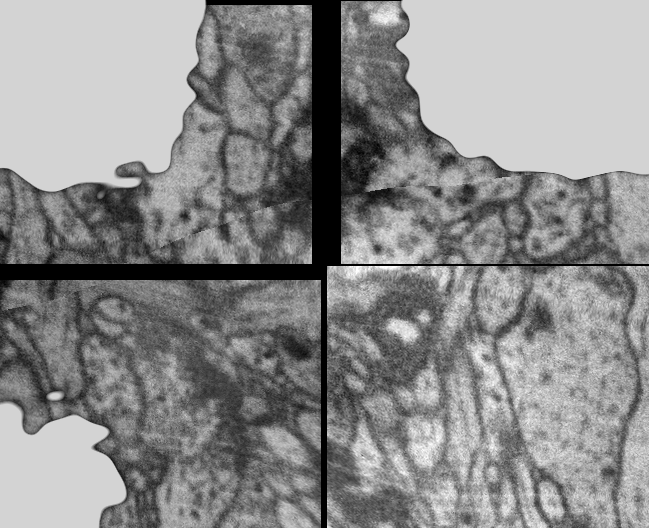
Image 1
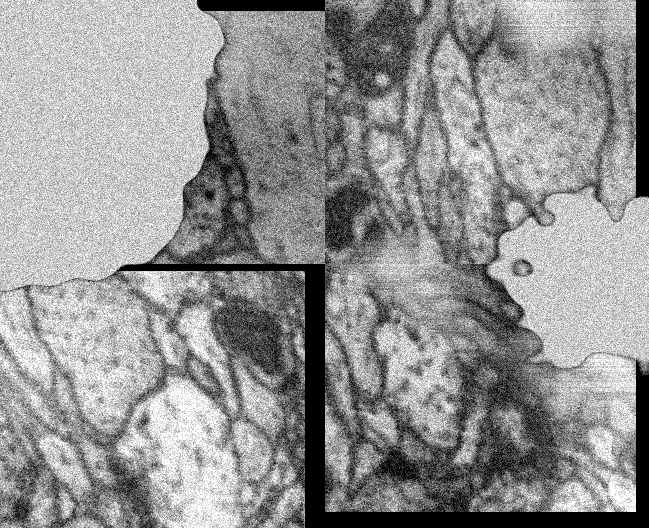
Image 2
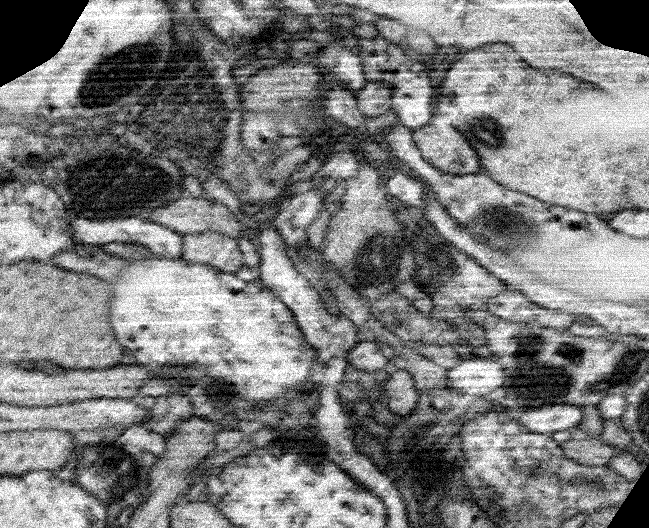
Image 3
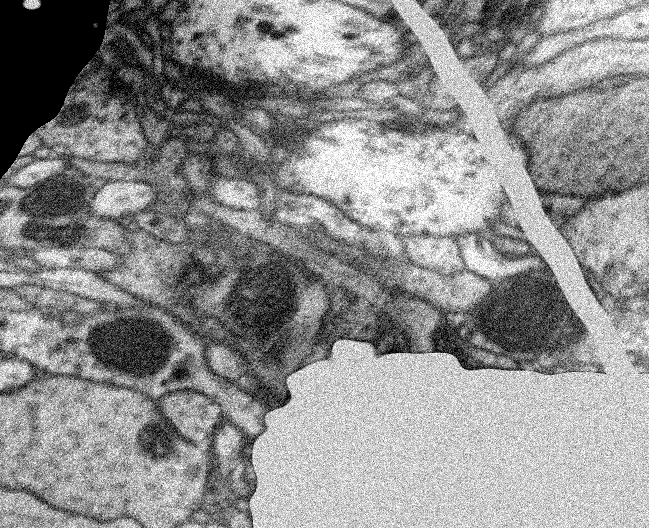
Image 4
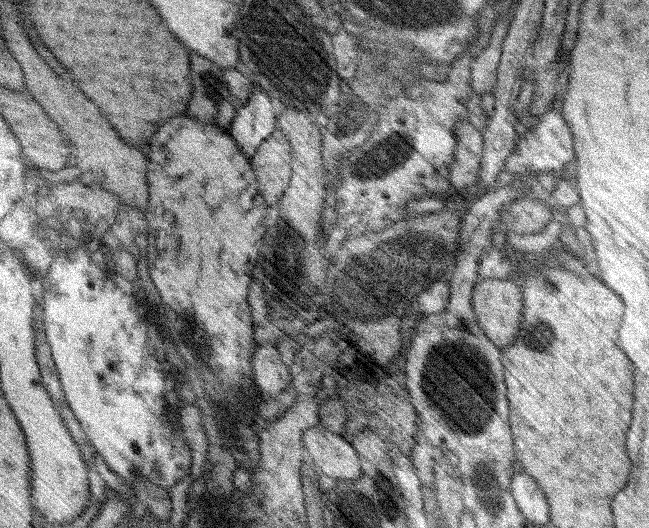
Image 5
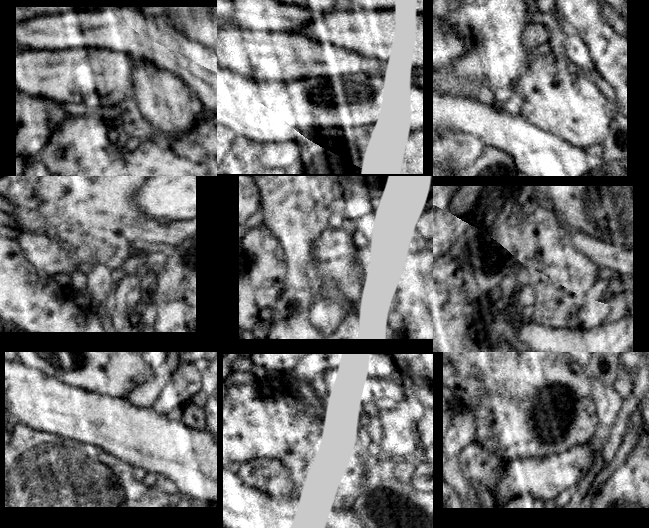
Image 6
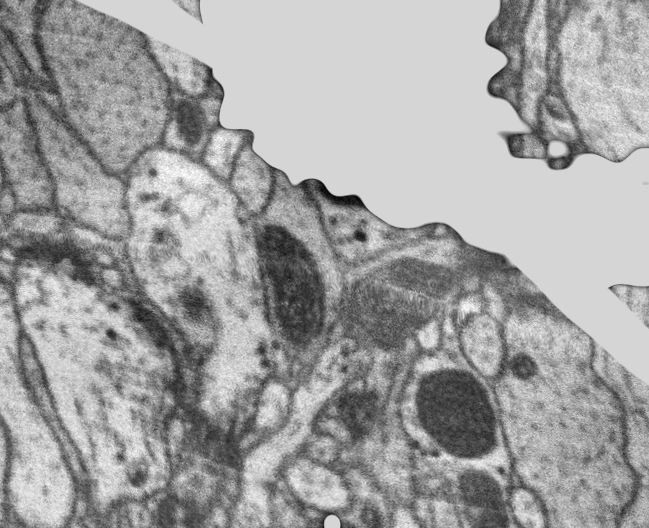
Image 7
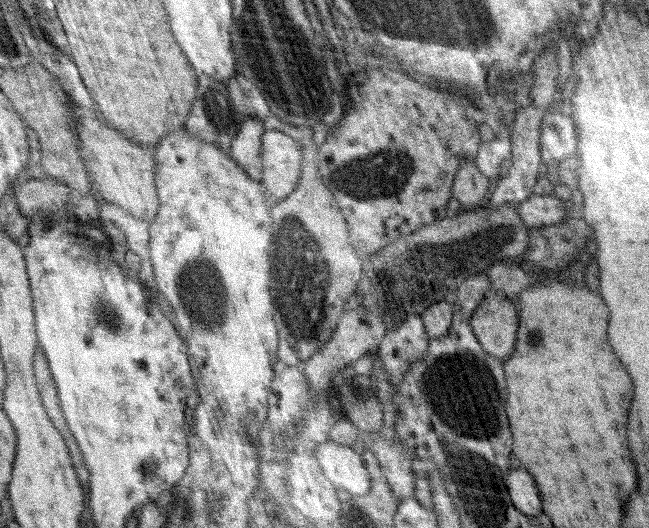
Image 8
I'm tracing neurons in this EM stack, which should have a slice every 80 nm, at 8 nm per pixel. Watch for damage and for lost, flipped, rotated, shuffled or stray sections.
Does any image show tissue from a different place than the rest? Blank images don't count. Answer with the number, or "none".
6

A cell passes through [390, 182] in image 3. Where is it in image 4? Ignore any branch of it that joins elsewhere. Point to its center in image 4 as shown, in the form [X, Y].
[223, 361]

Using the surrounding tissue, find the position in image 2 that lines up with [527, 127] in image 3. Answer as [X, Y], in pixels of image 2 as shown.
[539, 75]

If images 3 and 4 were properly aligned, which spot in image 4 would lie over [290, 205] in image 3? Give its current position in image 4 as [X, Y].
[374, 315]

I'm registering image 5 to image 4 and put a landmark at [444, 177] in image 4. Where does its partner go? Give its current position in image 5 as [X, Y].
[194, 180]

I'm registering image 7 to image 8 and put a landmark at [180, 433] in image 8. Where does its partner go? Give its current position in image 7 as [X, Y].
[165, 442]

